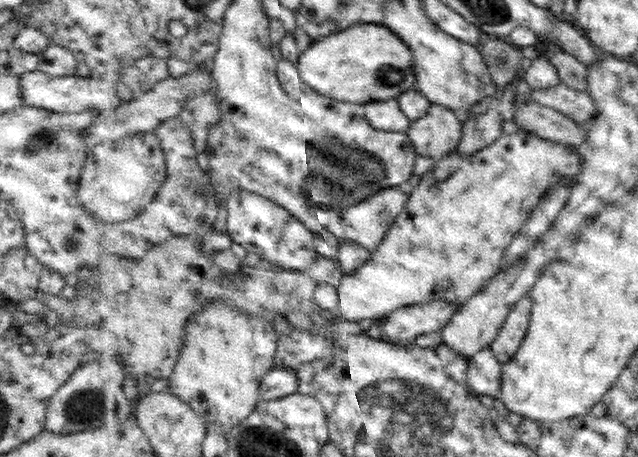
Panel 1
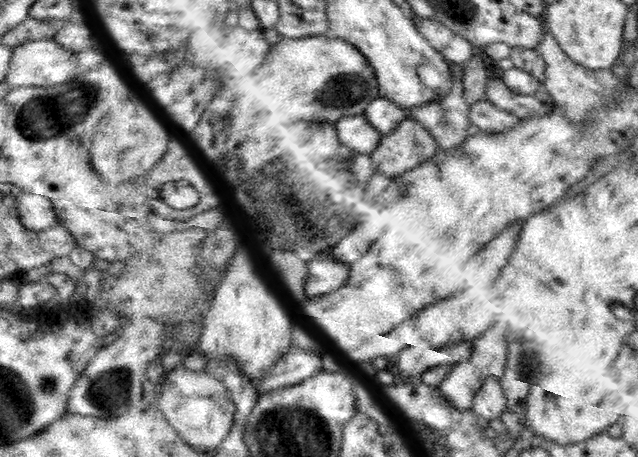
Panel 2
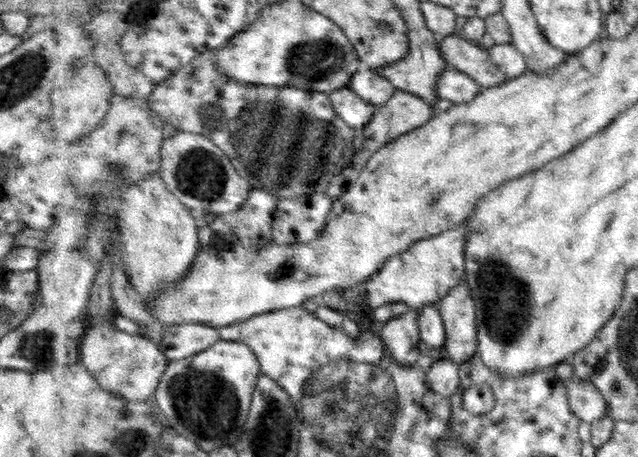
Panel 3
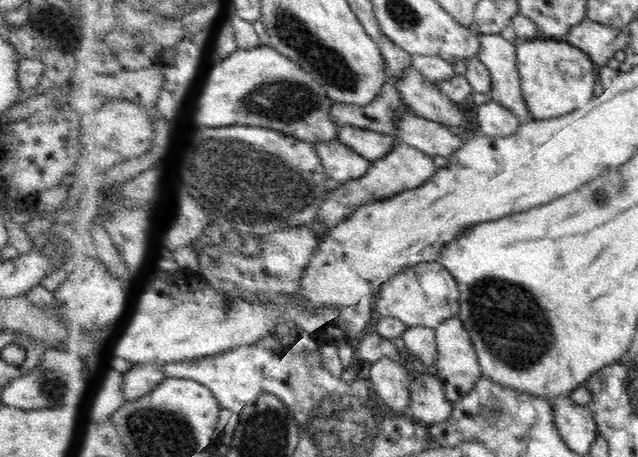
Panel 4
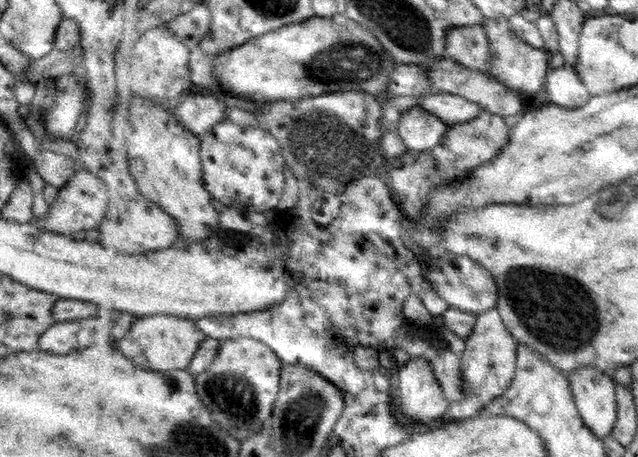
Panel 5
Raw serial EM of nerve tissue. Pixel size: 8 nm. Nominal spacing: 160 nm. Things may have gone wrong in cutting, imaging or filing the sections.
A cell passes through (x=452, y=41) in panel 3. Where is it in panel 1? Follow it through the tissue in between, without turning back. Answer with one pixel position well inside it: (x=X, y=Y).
(x=579, y=105)

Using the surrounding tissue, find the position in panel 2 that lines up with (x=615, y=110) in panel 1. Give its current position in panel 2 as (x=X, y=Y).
(x=594, y=118)

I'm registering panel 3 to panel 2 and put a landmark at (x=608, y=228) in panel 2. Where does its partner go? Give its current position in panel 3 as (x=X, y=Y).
(x=592, y=204)

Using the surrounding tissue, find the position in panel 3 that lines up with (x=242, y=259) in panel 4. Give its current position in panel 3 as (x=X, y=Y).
(x=270, y=215)

